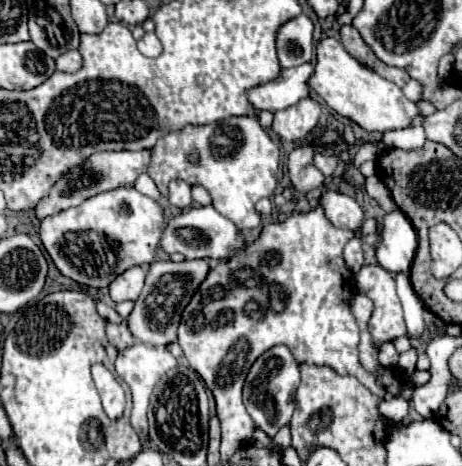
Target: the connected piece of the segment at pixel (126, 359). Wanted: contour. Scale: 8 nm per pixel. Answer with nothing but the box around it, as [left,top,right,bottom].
[115,343,179,441]

